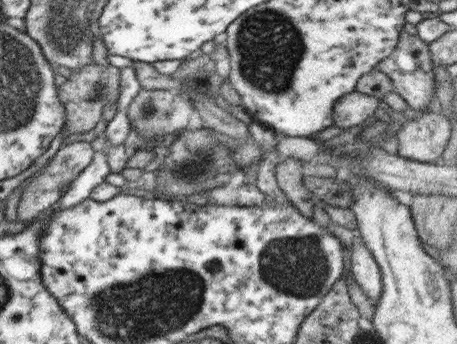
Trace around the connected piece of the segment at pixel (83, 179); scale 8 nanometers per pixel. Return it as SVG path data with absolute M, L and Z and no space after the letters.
M95 151L92 162L70 182L70 189L64 195L61 195L60 207L52 215L55 215L58 211L72 208L72 206L88 199L91 192L99 184L102 184L110 173L111 168L106 153Z

